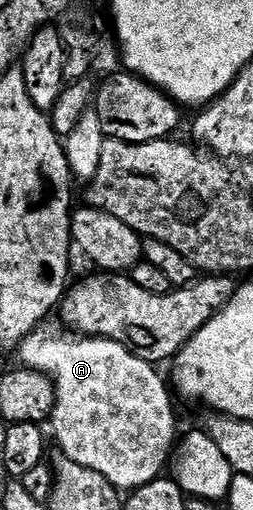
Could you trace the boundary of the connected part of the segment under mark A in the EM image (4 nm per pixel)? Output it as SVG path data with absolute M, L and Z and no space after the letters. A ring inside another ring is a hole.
M43 325L38 328L38 330L33 331L32 334L30 334L29 337L22 342L22 346L17 348L16 355L19 355L20 358L22 358L21 366L23 368L29 369L31 371L39 371L40 373L44 373L46 376L48 376L49 379L54 380L54 392L56 393L56 401L54 402L54 414L52 416L52 424L54 423L54 435L52 431L52 439L54 442L54 439L56 442L58 442L58 448L57 450L61 452L63 455L67 455L68 458L70 458L72 461L76 461L76 465L84 465L88 469L92 469L96 473L100 473L100 477L104 477L106 480L110 482L110 484L113 487L118 488L119 492L122 493L129 493L134 490L135 487L143 487L144 485L148 485L151 483L152 480L159 478L163 474L162 471L165 469L167 470L168 467L168 460L171 458L172 452L176 446L176 440L179 438L180 430L178 431L178 423L176 420L174 420L174 403L172 400L170 400L170 391L171 388L168 386L166 388L166 383L164 380L161 379L160 376L157 375L155 364L152 363L145 363L140 357L136 357L132 354L132 352L129 351L128 348L126 348L124 345L120 345L116 341L112 341L111 339L96 339L93 337L87 337L85 335L79 335L69 329L61 329L62 331L57 331L56 328L50 327L51 325Z

